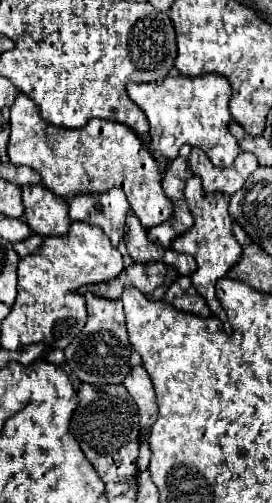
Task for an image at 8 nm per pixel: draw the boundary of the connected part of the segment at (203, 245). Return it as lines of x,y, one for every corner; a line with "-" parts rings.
192,176
188,182
186,182
186,190
184,190
184,198
190,206
190,212
194,216
194,226
184,232
182,236
178,236
174,242
172,242
172,248
176,252
188,252
190,256
194,256
196,264
198,264
198,270
196,274
192,274
192,282
194,282
194,288
200,292
200,296
208,302
212,314
216,318
220,318
222,322
226,322
226,312
220,304
220,300
216,298
216,282
220,278
226,276
226,272
240,260
240,244
236,242
234,234
232,234
232,218
228,214
228,196
226,194
208,194
202,190
202,182
198,176

